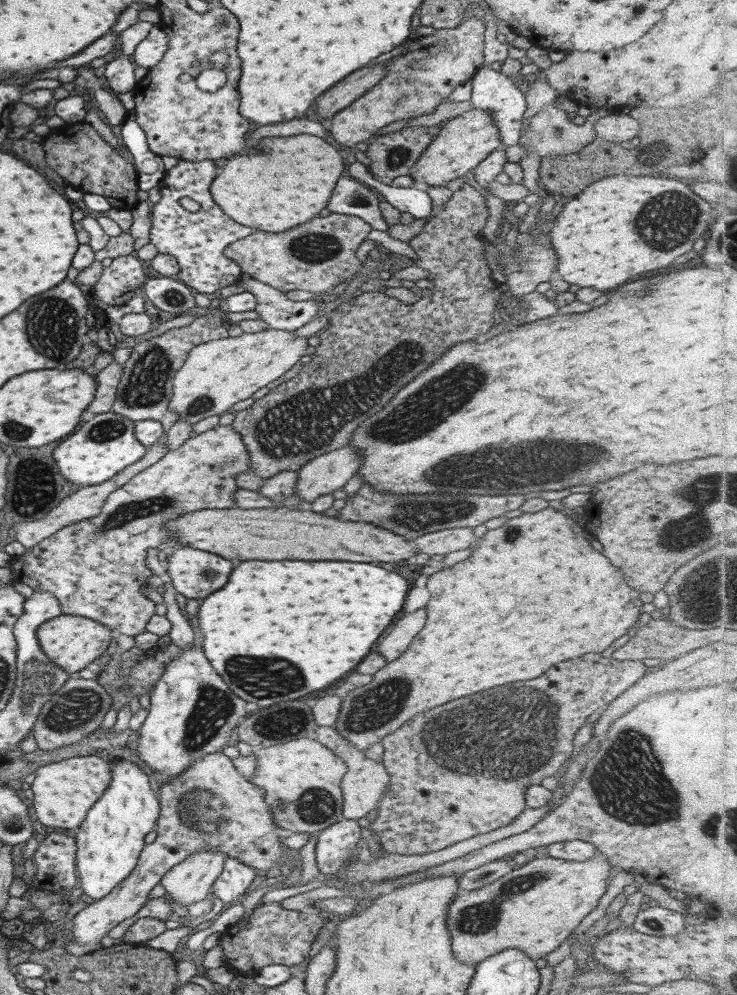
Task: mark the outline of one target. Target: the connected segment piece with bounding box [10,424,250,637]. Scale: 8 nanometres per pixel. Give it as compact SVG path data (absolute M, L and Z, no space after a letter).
M217 424L213 428L189 437L179 448L166 452L155 464L135 474L123 486L107 495L97 516L79 520L60 528L47 538L13 558L10 572L13 581L23 582L35 590L43 590L57 599L61 612L66 615L83 616L109 628L113 634L129 637L143 633L145 623L151 618L154 603L140 591L147 585L147 576L152 572L145 565L149 548L171 540L171 532L165 523L183 513L199 509L226 509L235 506L233 493L237 486L234 477L249 471L249 452L241 436L230 425Z

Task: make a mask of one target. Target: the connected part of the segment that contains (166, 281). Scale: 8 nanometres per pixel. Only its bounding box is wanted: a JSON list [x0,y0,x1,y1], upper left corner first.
[142,274,196,314]

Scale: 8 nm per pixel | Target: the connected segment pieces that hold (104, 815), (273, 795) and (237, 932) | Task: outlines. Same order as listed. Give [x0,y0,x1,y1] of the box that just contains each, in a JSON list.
[[75,758,159,900],[248,738,346,833],[218,902,325,978]]

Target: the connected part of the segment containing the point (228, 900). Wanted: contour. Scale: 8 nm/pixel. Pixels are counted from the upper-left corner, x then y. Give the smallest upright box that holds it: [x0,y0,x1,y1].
[211,856,257,906]

